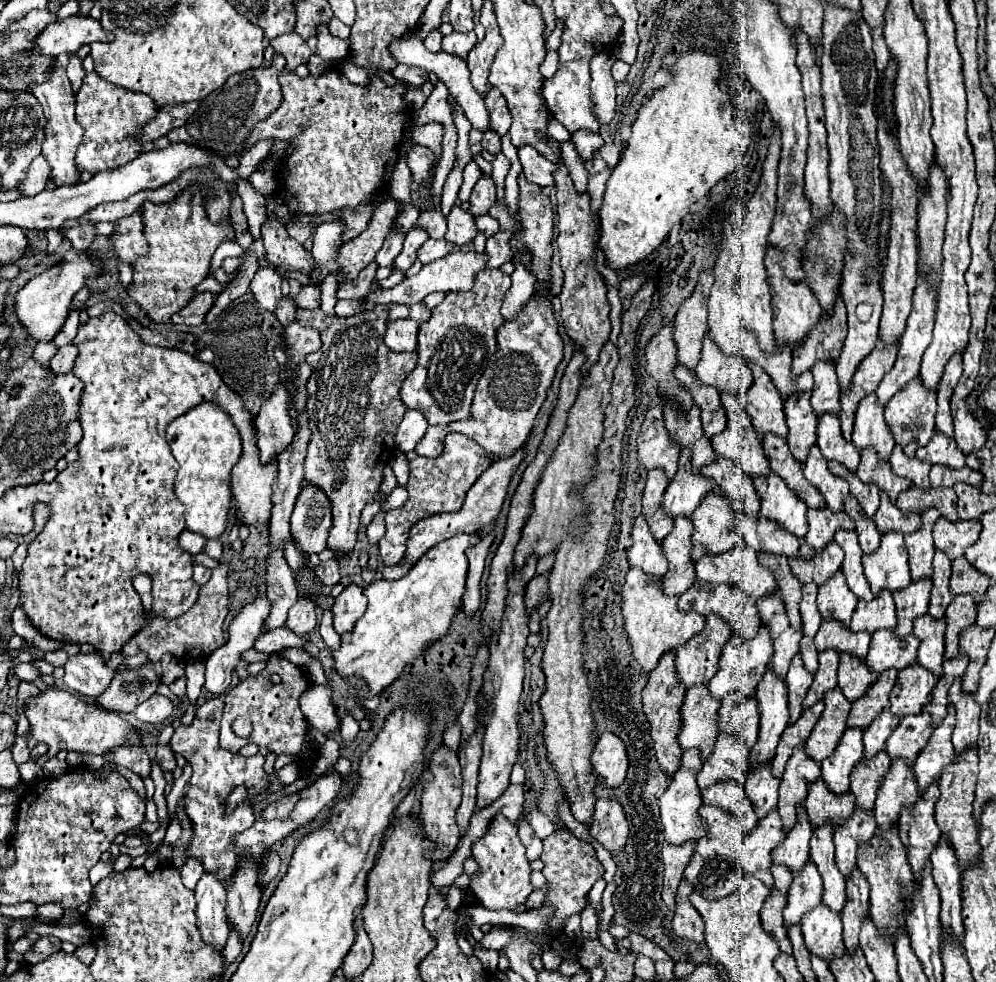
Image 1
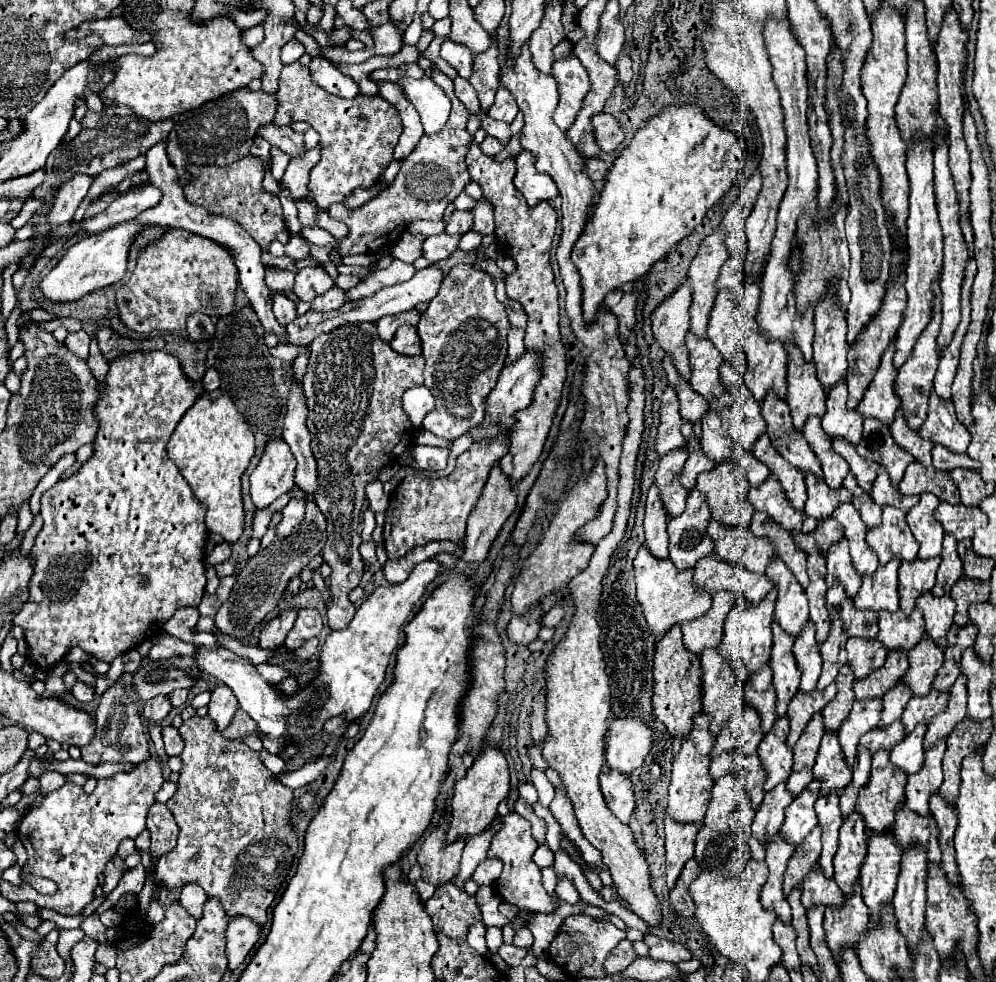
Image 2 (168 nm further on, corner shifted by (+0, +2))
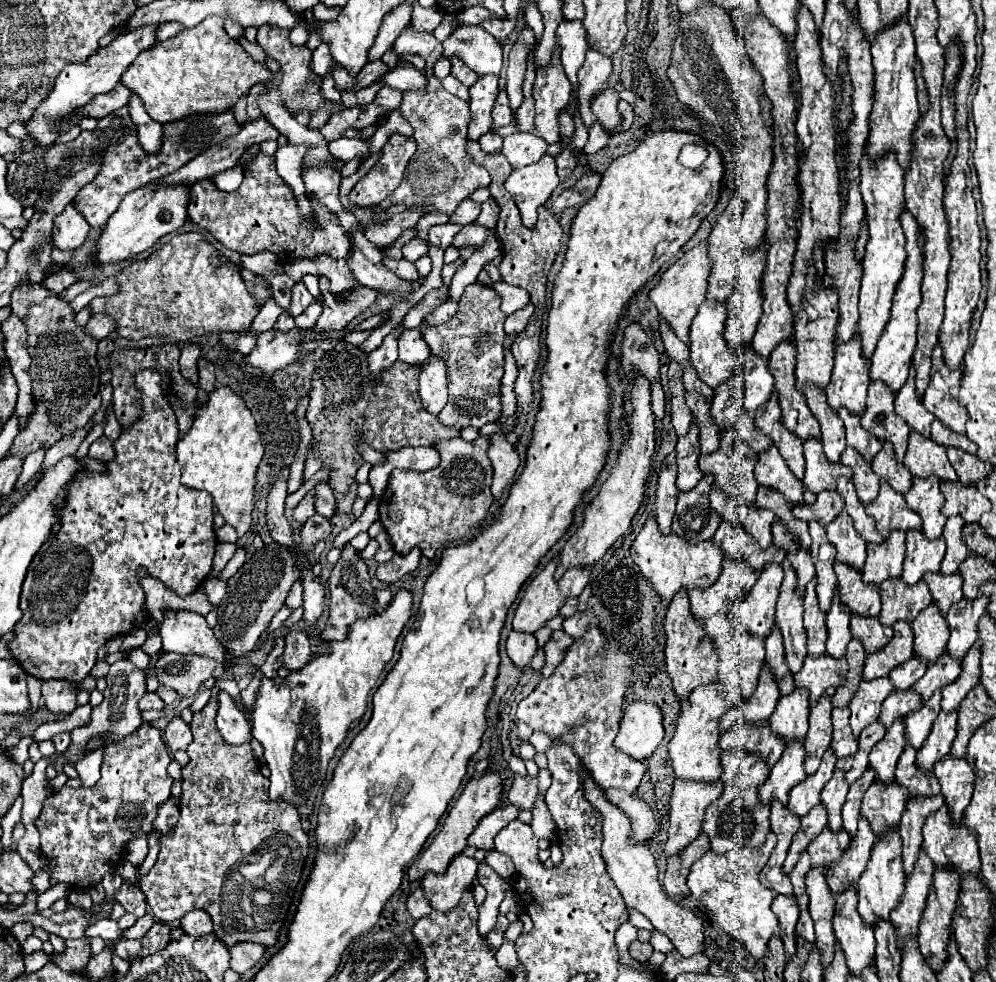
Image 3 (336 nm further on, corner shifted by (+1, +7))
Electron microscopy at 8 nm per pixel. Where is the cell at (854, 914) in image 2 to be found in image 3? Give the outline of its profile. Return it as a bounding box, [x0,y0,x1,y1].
[826,818,876,896]

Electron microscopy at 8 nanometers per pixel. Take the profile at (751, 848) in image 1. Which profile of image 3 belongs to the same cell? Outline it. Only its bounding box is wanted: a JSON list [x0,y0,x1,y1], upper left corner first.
[758,740,806,804]

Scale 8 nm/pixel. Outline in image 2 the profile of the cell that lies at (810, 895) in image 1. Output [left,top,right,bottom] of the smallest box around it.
[783,825,821,893]

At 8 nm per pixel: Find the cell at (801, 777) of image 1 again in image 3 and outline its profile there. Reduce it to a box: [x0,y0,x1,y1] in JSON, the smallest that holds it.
[804,688,834,776]

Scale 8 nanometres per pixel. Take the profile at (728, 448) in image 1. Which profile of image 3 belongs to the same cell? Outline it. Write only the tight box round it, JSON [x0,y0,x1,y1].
[738,348,774,414]

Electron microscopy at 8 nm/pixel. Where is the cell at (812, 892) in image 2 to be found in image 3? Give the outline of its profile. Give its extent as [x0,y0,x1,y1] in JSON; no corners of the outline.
[808,828,850,870]

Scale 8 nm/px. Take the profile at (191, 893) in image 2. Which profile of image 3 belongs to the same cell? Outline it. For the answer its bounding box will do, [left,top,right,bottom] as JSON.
[180,910,212,936]

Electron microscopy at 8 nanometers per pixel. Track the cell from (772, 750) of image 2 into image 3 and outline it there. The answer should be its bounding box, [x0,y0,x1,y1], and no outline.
[770,690,808,744]

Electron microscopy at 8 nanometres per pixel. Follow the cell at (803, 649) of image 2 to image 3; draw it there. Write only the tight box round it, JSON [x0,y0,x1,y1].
[804,580,826,656]

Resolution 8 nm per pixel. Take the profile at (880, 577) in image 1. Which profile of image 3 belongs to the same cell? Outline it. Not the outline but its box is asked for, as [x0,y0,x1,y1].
[866,480,920,538]

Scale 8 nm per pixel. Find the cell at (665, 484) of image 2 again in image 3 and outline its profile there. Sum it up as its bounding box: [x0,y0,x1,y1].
[676,424,702,492]

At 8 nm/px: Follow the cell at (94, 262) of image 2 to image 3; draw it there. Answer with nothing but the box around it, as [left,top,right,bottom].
[94,184,188,266]

